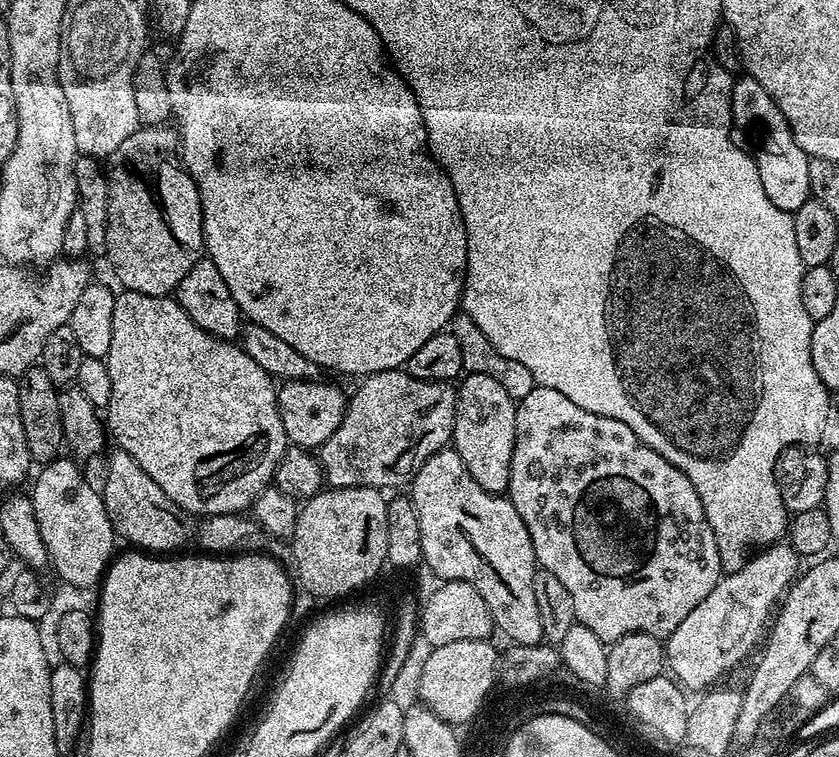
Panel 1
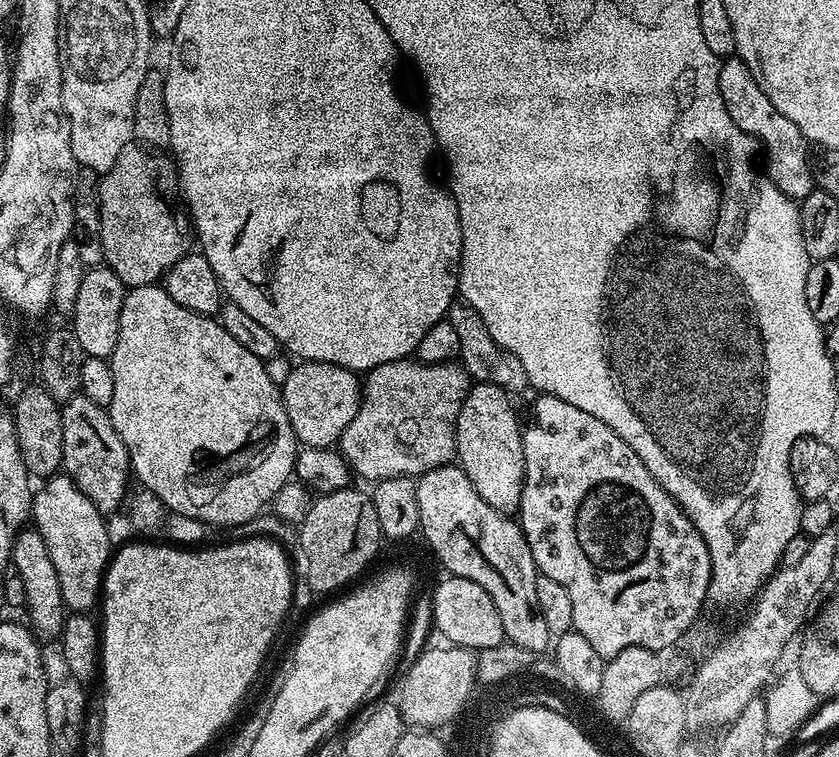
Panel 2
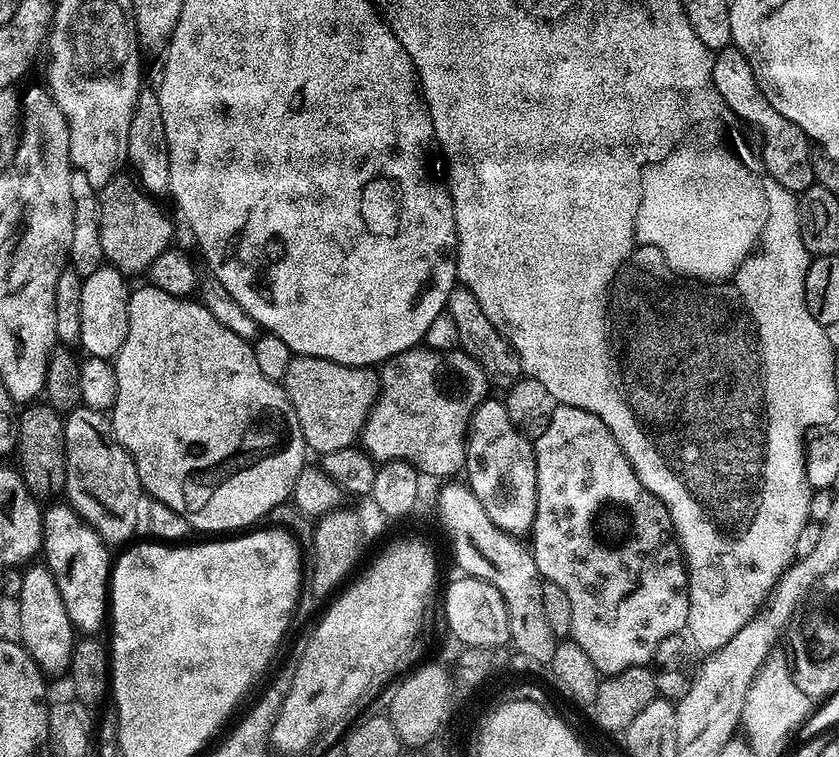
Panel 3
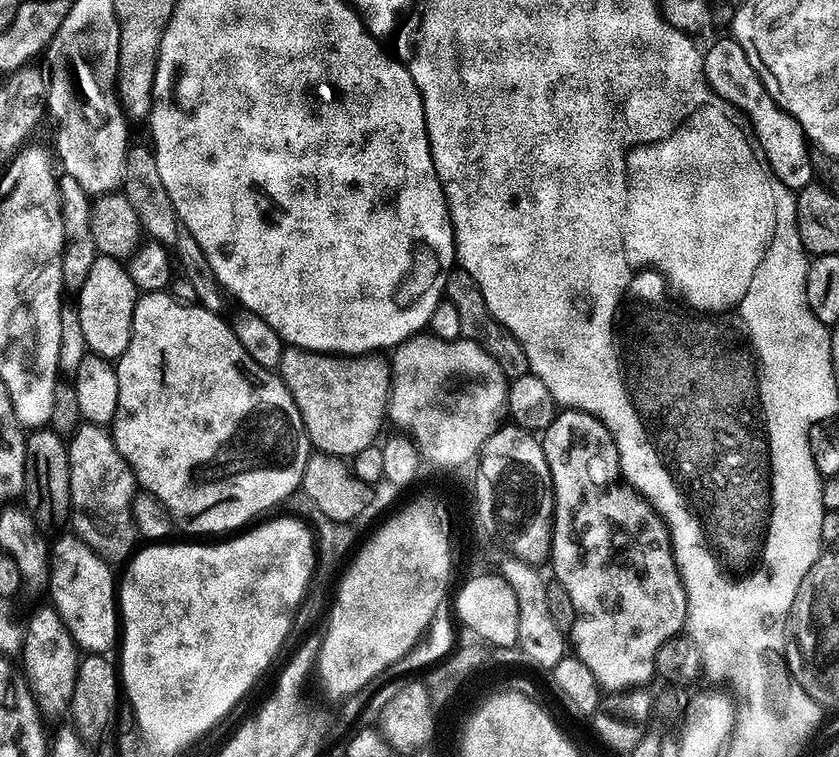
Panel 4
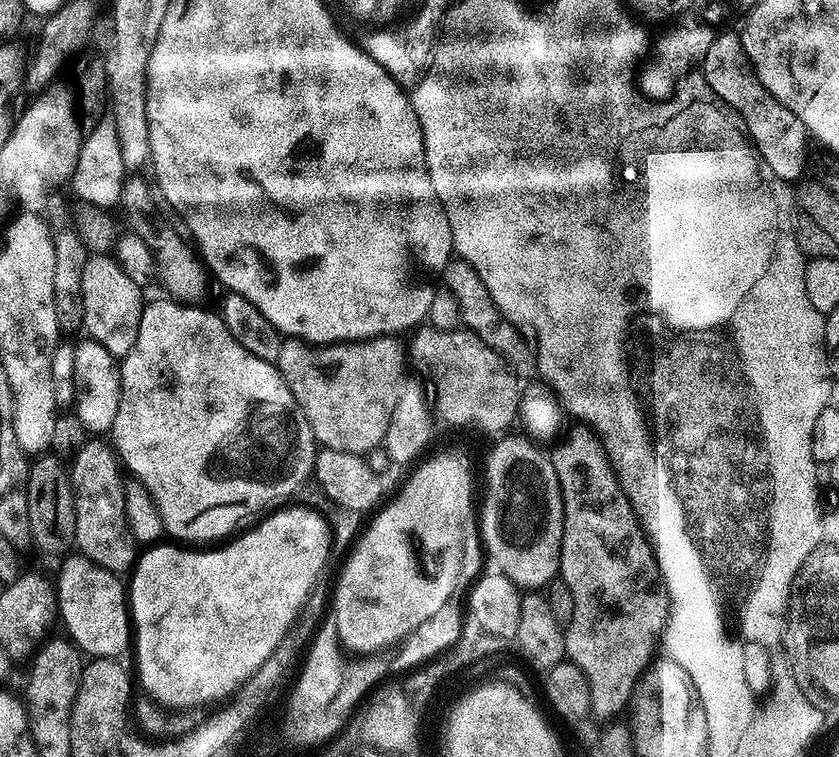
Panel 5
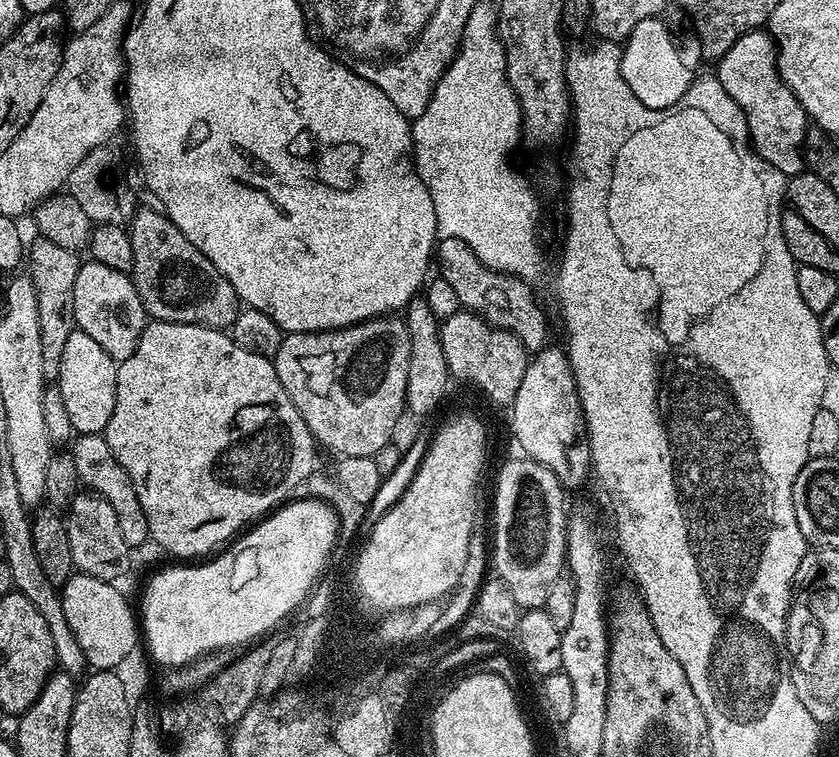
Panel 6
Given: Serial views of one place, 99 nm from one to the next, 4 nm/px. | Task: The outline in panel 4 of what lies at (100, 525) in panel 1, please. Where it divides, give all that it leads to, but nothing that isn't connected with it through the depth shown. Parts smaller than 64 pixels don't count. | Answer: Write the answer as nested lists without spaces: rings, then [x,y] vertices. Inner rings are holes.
[[[74,534],[60,536],[50,544],[50,567],[48,570],[47,595],[52,595],[51,607],[56,609],[60,620],[66,626],[66,630],[71,634],[72,641],[77,649],[88,654],[108,654],[117,647],[118,644],[118,580],[112,572],[113,565],[108,564],[90,546],[86,546]]]

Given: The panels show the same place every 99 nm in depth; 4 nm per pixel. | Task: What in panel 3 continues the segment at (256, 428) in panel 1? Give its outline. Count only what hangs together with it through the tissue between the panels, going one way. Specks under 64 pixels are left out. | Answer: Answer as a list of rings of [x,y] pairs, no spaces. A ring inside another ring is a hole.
[[[145,286],[131,293],[128,297],[128,313],[130,322],[126,330],[126,342],[122,342],[122,350],[114,357],[116,369],[116,400],[110,409],[112,433],[116,440],[130,454],[134,466],[138,470],[141,489],[147,495],[158,498],[158,502],[166,502],[170,510],[182,514],[186,518],[189,529],[200,532],[216,532],[212,534],[232,534],[237,530],[248,530],[253,527],[255,520],[263,518],[267,512],[272,512],[284,499],[292,495],[292,488],[298,481],[306,465],[304,452],[306,445],[302,426],[298,422],[298,414],[294,414],[294,406],[290,398],[284,393],[283,387],[277,381],[266,378],[262,370],[258,370],[258,362],[254,359],[254,352],[249,341],[242,339],[234,330],[226,330],[210,310],[192,298],[181,298],[166,294],[166,290],[158,290]]]

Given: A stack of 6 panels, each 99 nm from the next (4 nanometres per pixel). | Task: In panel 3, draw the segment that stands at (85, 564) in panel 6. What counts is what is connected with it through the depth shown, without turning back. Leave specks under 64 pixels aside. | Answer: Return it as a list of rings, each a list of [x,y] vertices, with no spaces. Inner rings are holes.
[[[81,406],[67,413],[63,421],[66,450],[63,495],[68,496],[67,507],[73,508],[105,544],[127,545],[137,535],[138,498],[142,494],[138,470],[130,454],[116,440],[112,421],[103,412]]]

